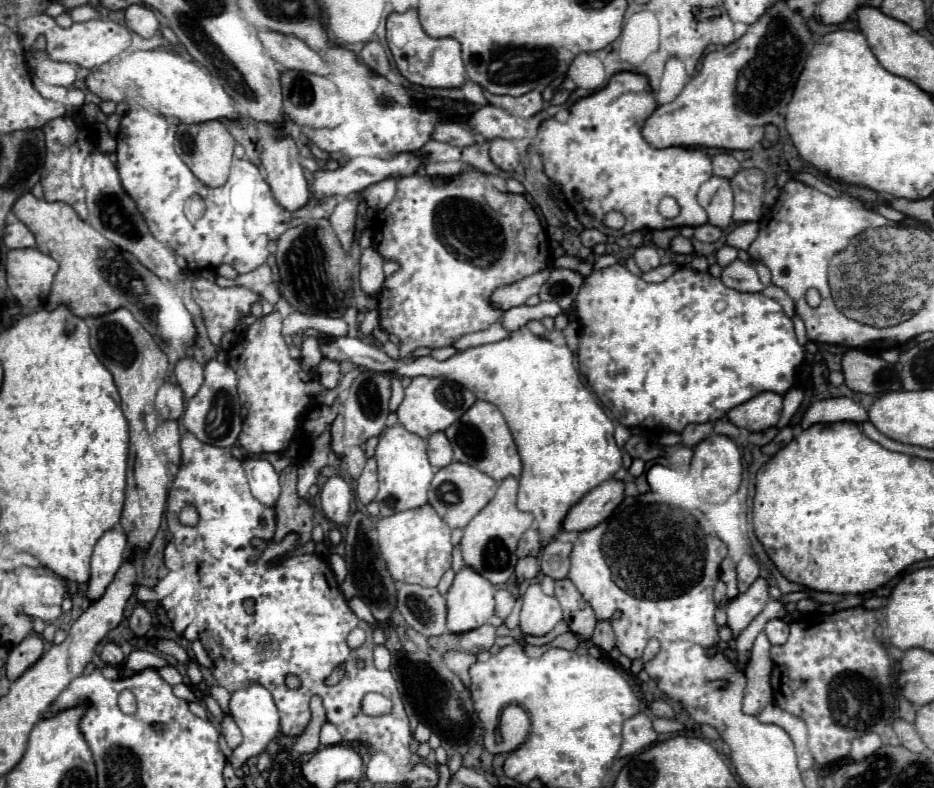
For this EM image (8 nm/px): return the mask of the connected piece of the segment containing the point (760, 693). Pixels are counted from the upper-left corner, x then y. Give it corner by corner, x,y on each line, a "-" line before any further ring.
764,632
758,634
754,648
752,648
752,656
750,656
750,664
746,668
746,694
744,694
744,702
742,702
742,710
750,716
758,716
766,704
772,702
772,690
770,690
770,640
766,638

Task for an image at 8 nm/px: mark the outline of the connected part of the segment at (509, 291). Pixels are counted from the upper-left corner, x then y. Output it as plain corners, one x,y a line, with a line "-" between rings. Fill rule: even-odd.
548,270
532,274
532,276
516,282
516,284
496,288
496,292
492,292
492,308
508,310
508,308
522,306
532,294
538,294
538,290
546,278
548,278

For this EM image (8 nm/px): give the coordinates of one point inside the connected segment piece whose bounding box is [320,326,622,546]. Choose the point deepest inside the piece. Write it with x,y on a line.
566,442

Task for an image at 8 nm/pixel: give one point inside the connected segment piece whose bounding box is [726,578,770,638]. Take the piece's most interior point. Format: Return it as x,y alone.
743,609

